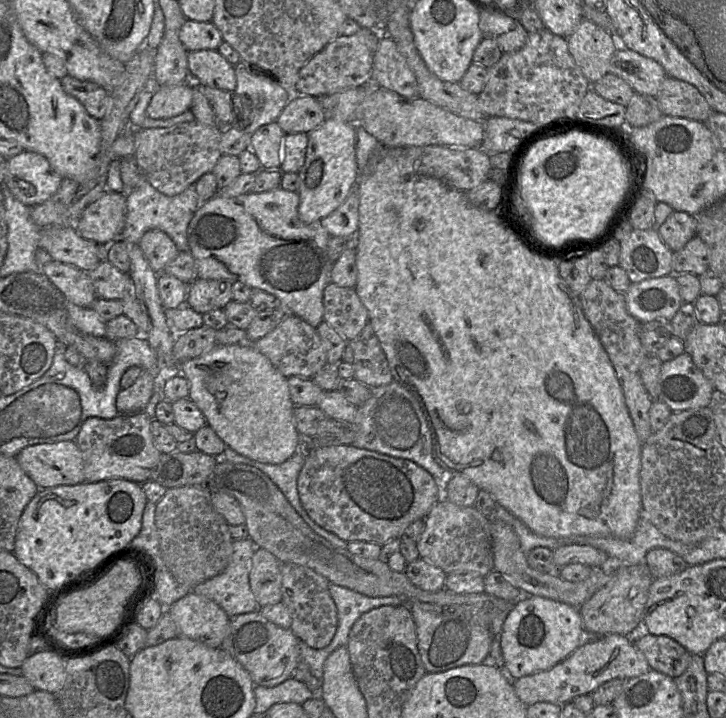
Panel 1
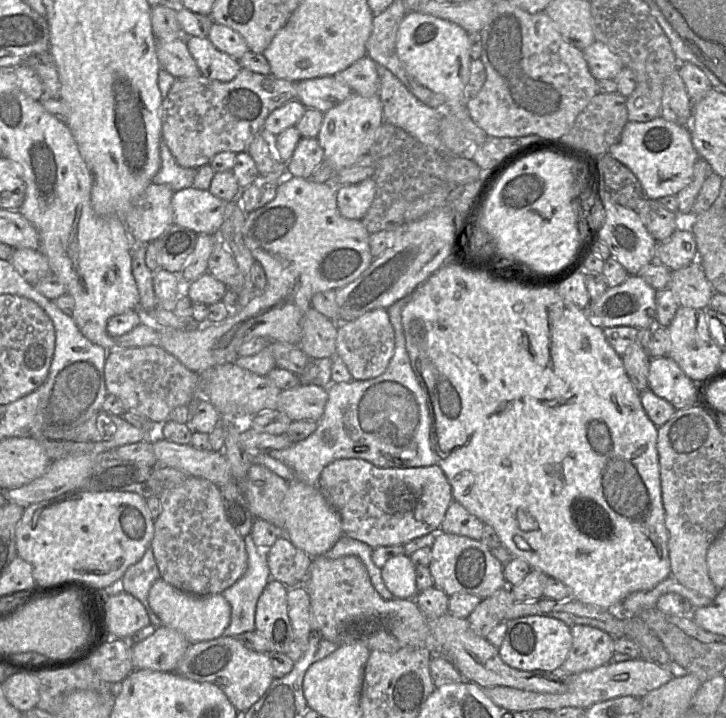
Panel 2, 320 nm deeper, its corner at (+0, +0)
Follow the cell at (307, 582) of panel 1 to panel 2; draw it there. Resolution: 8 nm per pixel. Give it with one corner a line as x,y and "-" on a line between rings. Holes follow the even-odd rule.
281,535
265,551
271,579
283,583
288,589
304,586
312,558
297,548
286,535

